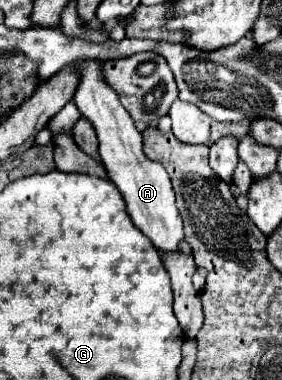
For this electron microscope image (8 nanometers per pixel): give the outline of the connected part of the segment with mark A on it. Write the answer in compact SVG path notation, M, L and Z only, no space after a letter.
M80 59L72 67L80 73L80 83L74 93L74 103L84 119L94 125L100 143L100 157L110 181L118 187L126 201L126 209L134 225L154 243L160 251L174 251L182 241L182 217L174 203L174 191L166 169L150 161L142 151L142 133L134 127L132 117L120 105L116 91L104 79L102 59Z

